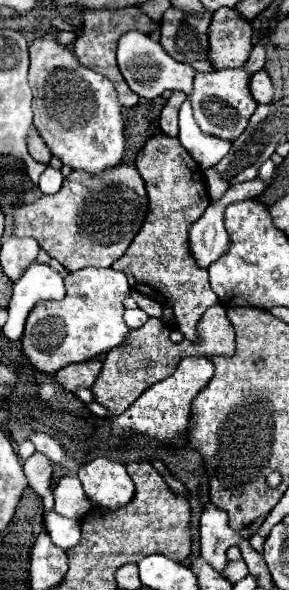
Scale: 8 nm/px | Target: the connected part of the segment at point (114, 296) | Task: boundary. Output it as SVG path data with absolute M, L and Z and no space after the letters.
M86 267L64 277L66 297L62 301L40 301L28 315L22 335L24 353L44 373L56 373L64 365L84 363L102 353L120 347L130 329L124 323L122 301L130 295L130 285L124 273L114 269Z

